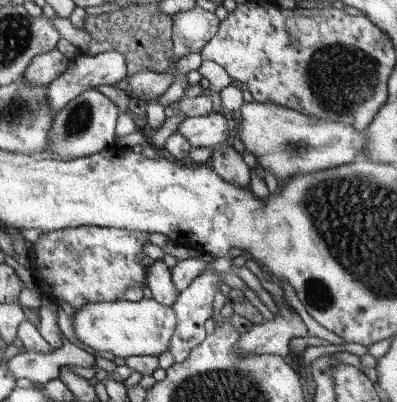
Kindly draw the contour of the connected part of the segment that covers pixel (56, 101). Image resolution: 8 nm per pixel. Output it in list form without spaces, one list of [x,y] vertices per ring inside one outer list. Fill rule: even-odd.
[[[106,51],[98,53],[97,55],[88,55],[76,52],[69,61],[67,69],[56,79],[51,82],[46,90],[46,100],[48,106],[54,110],[56,114],[62,110],[72,98],[82,94],[84,91],[95,89],[98,86],[114,86],[118,84],[124,77],[128,75],[128,66],[126,66],[126,59],[121,52]]]

